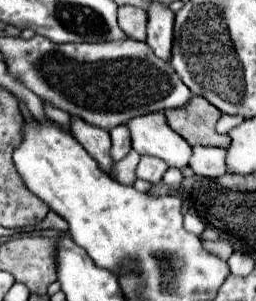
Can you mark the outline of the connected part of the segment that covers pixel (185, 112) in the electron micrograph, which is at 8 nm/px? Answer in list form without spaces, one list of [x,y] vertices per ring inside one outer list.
[[[193,95],[187,105],[177,109],[163,111],[169,127],[179,133],[191,147],[195,145],[209,145],[209,147],[223,147],[231,145],[229,135],[219,135],[215,131],[219,111],[207,99]]]

